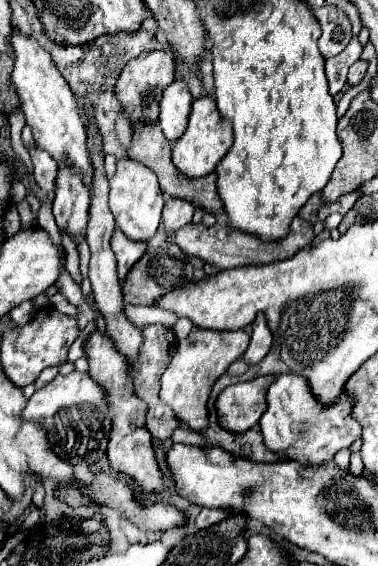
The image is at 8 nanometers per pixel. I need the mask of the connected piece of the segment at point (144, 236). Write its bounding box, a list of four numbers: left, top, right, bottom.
[110,158,162,242]

